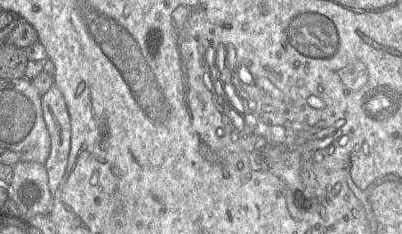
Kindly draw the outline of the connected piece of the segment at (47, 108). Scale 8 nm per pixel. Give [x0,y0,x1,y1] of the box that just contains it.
[41,84,71,196]

